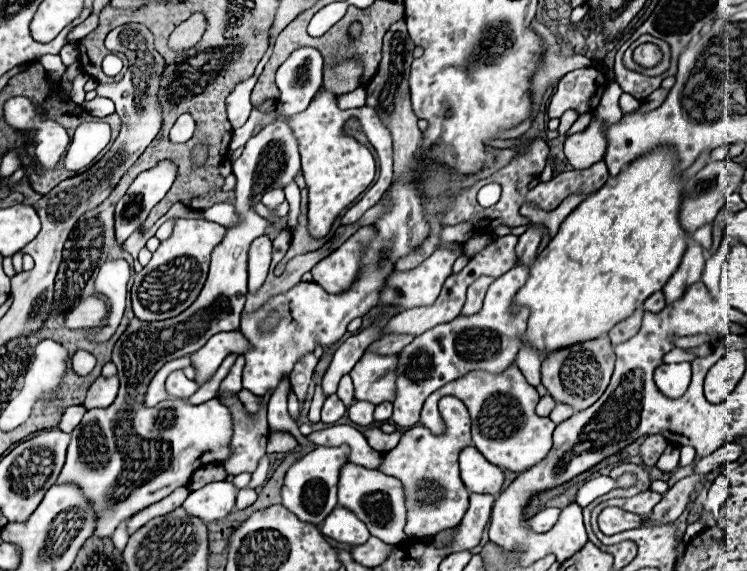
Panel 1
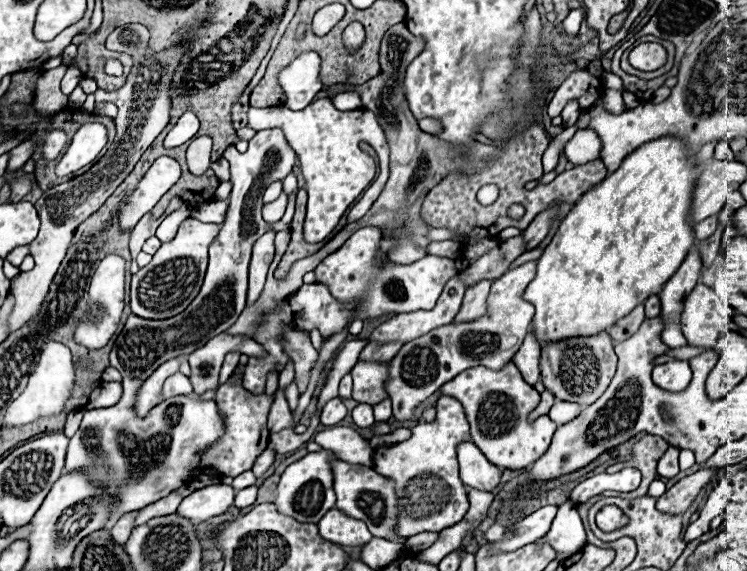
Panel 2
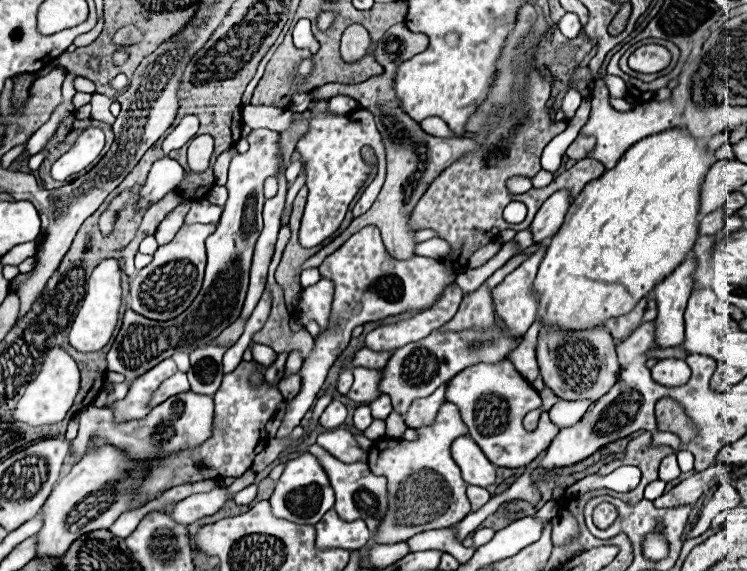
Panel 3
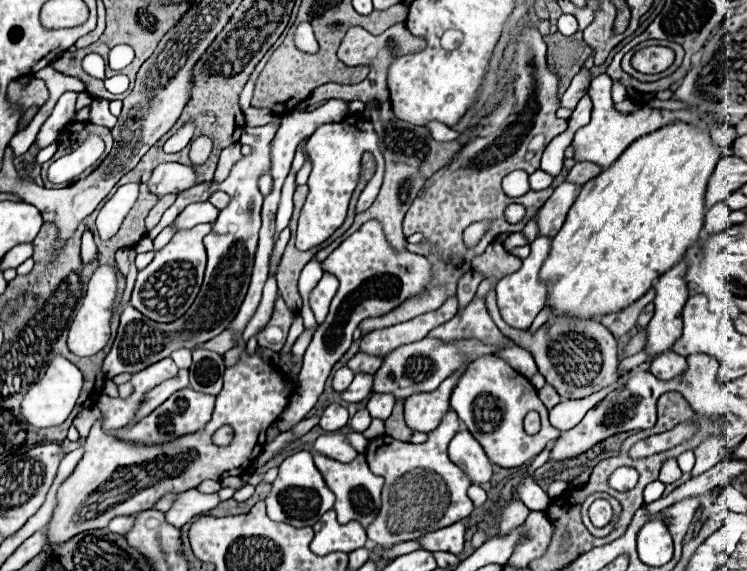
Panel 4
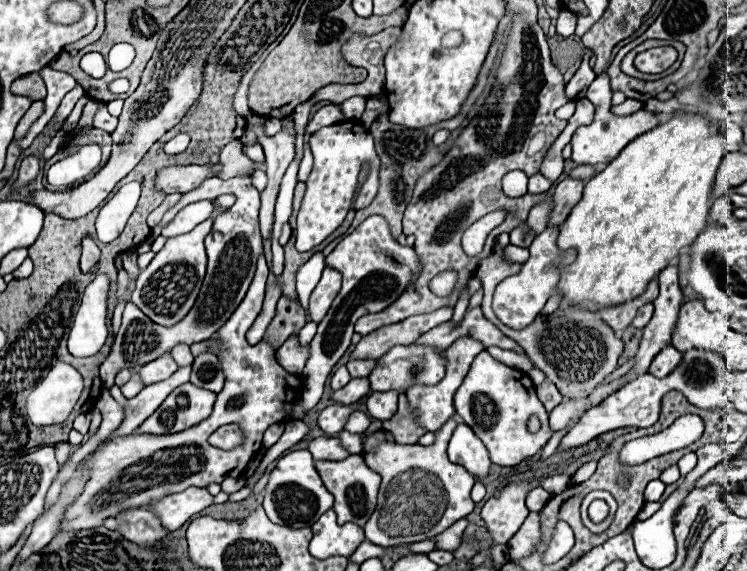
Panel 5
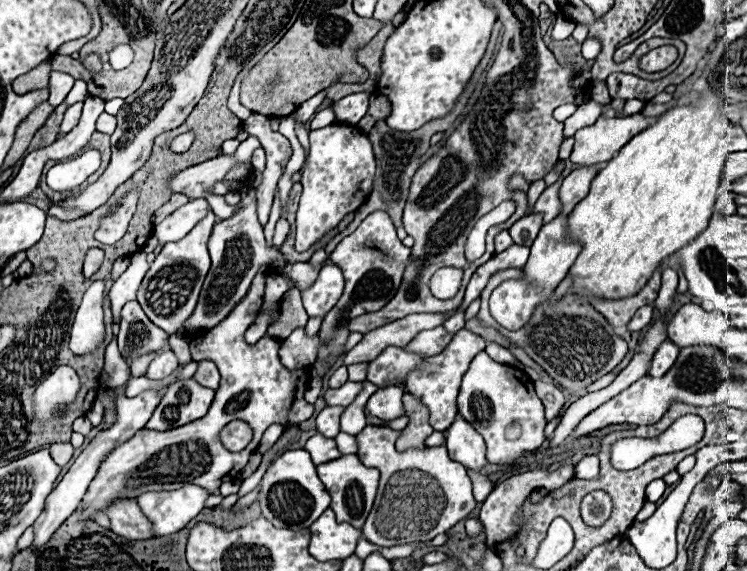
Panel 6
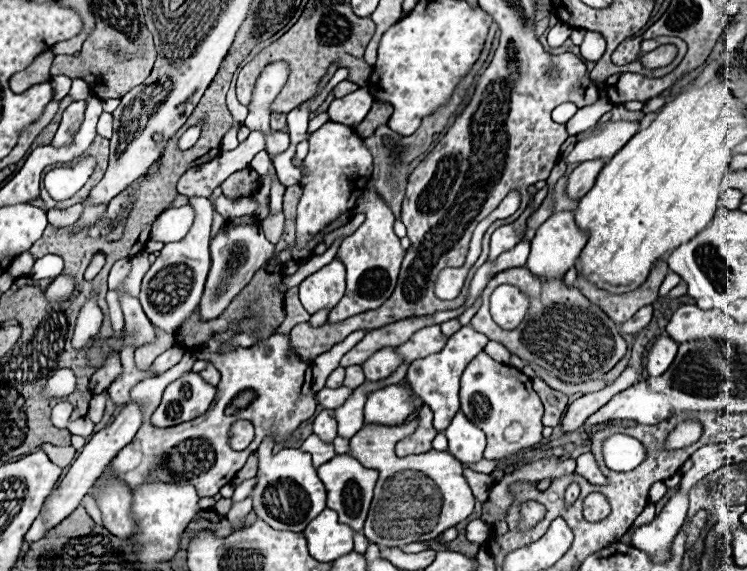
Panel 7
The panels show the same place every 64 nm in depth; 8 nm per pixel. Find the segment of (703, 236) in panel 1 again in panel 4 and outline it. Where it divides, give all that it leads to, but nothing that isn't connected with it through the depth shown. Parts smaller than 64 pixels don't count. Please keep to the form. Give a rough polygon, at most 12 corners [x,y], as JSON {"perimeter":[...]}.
{"perimeter":[[714,204],[704,218],[704,232],[722,232],[728,226],[730,208]]}

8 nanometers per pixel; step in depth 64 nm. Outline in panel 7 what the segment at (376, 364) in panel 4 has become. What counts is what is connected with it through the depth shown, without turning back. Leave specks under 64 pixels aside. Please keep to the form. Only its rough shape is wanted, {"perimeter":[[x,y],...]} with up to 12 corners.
{"perimeter":[[360,366],[346,368],[344,386],[364,384]]}

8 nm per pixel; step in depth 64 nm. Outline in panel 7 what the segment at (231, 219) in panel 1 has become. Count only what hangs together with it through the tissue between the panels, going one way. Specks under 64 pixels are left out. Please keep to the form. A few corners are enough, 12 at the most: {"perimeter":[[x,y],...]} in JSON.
{"perimeter":[[190,204],[156,218],[150,240],[182,240],[194,220]]}

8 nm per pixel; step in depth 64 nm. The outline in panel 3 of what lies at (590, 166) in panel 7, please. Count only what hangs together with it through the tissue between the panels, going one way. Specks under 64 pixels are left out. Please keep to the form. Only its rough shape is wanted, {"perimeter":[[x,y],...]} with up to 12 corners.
{"perimeter":[[568,190],[554,192],[530,224],[534,242],[558,232],[570,206]]}

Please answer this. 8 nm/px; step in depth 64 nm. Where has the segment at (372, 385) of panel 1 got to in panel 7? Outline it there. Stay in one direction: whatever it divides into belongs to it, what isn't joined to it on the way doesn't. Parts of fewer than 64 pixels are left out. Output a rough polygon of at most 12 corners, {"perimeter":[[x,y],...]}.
{"perimeter":[[322,388],[316,404],[336,408],[348,398],[350,388]]}

